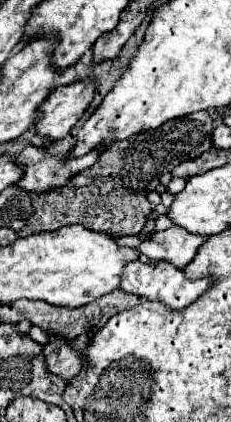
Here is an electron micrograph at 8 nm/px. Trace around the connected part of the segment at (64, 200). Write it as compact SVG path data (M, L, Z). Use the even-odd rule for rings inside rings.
M194 112L186 118L170 120L162 130L138 134L124 142L108 146L98 162L76 174L66 186L48 194L30 194L34 202L34 214L26 218L26 226L18 230L18 236L30 236L32 232L58 230L66 224L82 224L96 232L110 232L114 236L140 234L148 216L154 212L154 204L146 200L148 192L156 190L160 176L172 170L184 160L198 158L212 148L212 116L208 112Z

